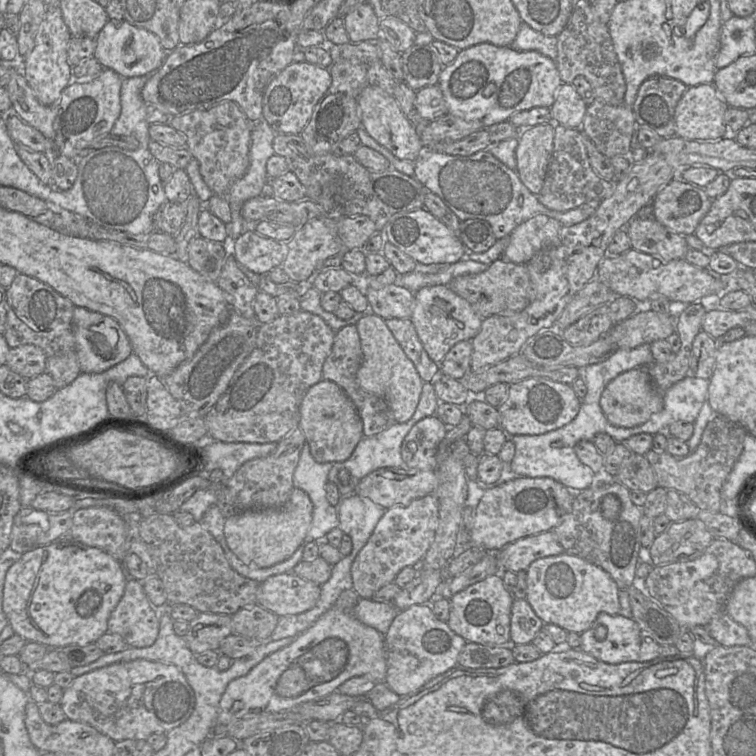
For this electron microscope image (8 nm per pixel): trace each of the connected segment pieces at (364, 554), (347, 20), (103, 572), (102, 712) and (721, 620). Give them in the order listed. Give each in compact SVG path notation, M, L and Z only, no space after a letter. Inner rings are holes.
M434 494L413 500L408 505L395 506L386 512L377 523L367 543L357 554L352 567L353 589L360 598L371 599L383 586L393 583L397 574L407 566L418 566L430 548L439 522L439 503Z
M368 2L356 6L343 18L350 42L376 42L381 36L380 20Z
M67 535L14 557L5 575L2 609L14 633L27 642L39 643L50 649L86 646L108 632L109 616L124 593L127 579L118 560L99 548L72 541Z
M137 659L114 663L74 677L63 692L60 706L66 719L81 722L95 728L115 742L122 740L147 740L154 733L167 733L184 723L195 706L194 691L183 672L172 664Z
M719 613L706 626L710 635L722 646L751 646L747 629L727 613Z

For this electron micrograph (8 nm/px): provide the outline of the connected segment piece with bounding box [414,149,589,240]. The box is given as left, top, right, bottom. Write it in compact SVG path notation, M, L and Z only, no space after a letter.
M425 149L414 161L414 177L438 195L460 221L477 218L489 222L497 240L538 214L555 218L562 226L573 226L589 217L580 207L560 212L544 206L524 185L517 171L507 167L489 150L462 156Z

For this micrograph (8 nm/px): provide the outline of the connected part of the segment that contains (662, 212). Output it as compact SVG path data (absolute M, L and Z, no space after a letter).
M676 177L654 197L654 218L678 234L694 234L710 210L712 201L704 188Z

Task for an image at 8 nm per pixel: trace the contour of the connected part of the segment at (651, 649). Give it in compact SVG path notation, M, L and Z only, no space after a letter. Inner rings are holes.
M600 613L592 627L581 633L580 638L580 649L582 651L609 664L630 661L646 662L654 660L661 655L661 646L644 634L633 618L627 618L620 614L609 615L607 613ZM598 626L605 626L607 628L607 637L603 641L598 641L594 637L594 631Z

